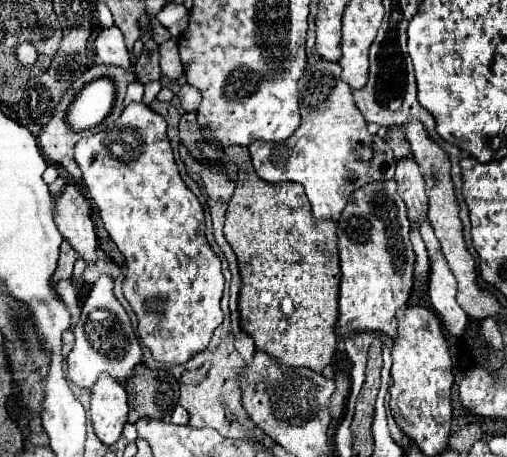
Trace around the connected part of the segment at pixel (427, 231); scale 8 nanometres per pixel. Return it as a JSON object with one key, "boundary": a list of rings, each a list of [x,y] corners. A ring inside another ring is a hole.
{"boundary":[[[427,221],[423,225],[419,225],[419,233],[427,245],[429,259],[431,259],[431,279],[429,279],[431,305],[437,311],[443,327],[453,337],[463,337],[469,317],[455,301],[457,281],[455,281],[455,277],[453,277],[453,273],[445,261],[445,255],[441,251],[441,243],[435,237],[435,233]]]}

